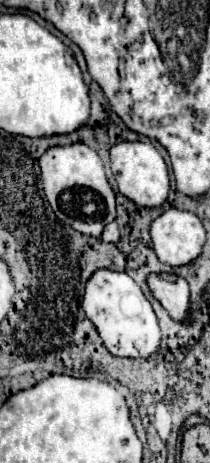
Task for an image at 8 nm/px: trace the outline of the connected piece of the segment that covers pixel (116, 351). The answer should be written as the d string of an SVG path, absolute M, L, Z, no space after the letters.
M108 268L96 270L86 284L82 308L88 320L96 326L104 346L114 356L128 356L128 358L148 358L160 346L160 326L158 318L144 298L138 284L126 274Z

